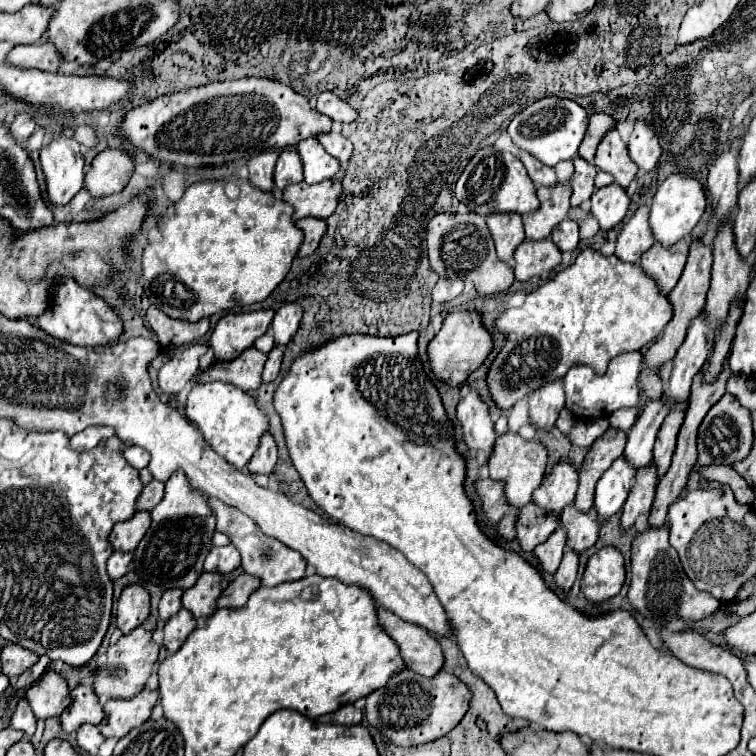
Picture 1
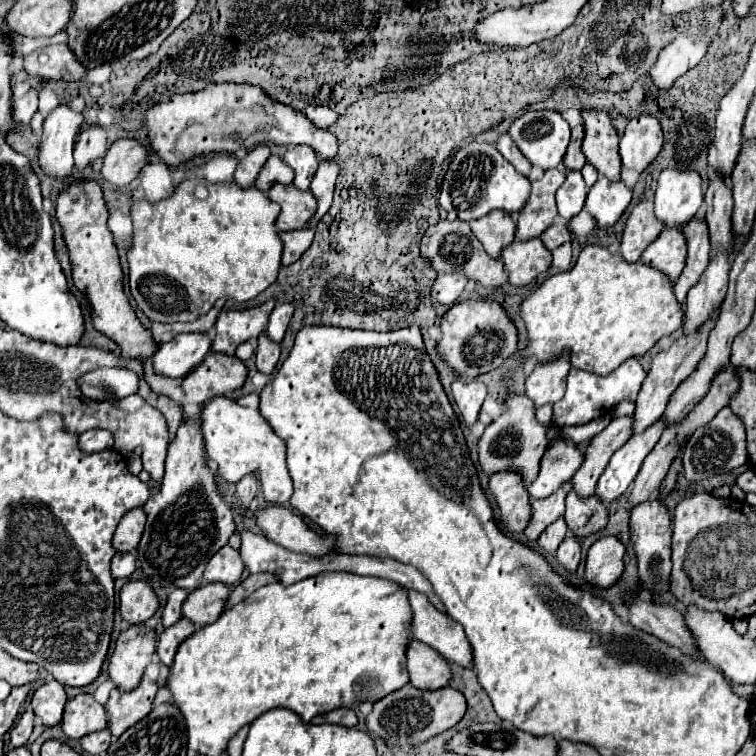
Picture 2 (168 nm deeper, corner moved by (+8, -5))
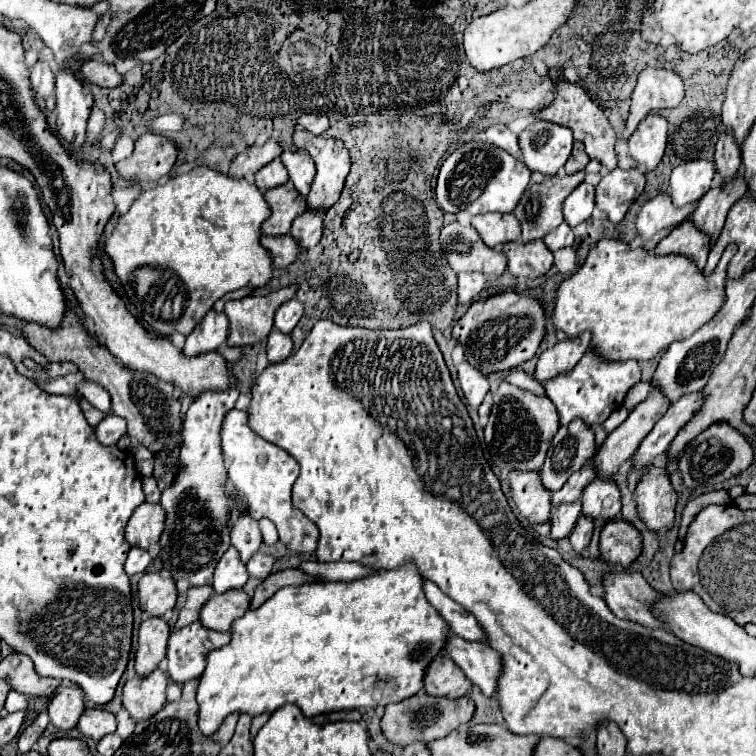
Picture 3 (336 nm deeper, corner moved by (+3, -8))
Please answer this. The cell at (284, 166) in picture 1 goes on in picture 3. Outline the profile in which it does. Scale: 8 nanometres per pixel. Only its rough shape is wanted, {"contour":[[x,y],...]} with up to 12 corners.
{"contour":[[280,158],[256,172],[260,192],[288,182]]}

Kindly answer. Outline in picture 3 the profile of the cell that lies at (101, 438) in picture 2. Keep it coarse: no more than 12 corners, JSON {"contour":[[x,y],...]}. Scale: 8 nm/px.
{"contour":[[114,414],[96,426],[96,436],[106,446],[126,434],[126,424]]}

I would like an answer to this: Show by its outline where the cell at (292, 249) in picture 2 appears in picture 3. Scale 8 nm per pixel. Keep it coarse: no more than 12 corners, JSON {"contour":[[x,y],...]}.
{"contour":[[288,234],[262,236],[272,266],[284,268],[300,254],[298,242]]}

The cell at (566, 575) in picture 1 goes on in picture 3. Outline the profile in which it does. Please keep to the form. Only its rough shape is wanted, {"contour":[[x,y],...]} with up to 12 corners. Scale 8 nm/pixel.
{"contour":[[580,516],[570,532],[576,552],[588,546],[594,532],[594,520]]}

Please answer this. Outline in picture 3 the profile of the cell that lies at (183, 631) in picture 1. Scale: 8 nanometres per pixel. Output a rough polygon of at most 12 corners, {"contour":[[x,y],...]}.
{"contour":[[200,622],[174,630],[168,674],[182,684],[200,678],[208,652],[230,632]]}

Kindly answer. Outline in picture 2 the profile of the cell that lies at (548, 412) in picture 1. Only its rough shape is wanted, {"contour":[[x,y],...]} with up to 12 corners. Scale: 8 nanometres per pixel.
{"contour":[[569,353],[537,365],[525,381],[535,407],[565,393]]}

